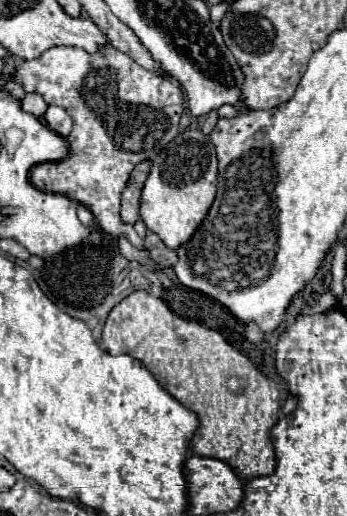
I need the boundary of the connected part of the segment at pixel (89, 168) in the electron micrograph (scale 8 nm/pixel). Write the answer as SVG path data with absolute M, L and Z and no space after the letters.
M106 44L96 54L88 54L74 46L54 46L42 56L26 60L16 68L16 78L26 92L38 92L48 104L64 108L72 120L74 128L68 136L70 154L60 162L46 162L32 170L32 184L46 192L60 192L84 206L88 206L102 226L102 230L114 238L126 236L134 246L144 248L142 238L134 232L130 224L122 224L120 218L120 194L130 178L134 166L142 160L152 160L160 150L178 134L178 122L184 112L184 92L180 84L168 76L150 74L146 68L136 64L128 54Z

